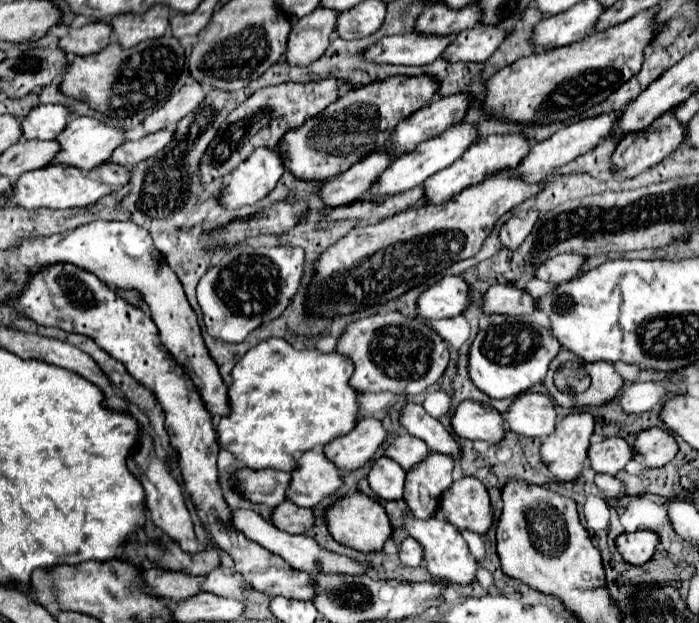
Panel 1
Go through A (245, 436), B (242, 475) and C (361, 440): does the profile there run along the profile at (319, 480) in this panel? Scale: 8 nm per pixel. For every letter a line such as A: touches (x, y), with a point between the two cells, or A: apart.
A: touches (302, 454)
B: touches (289, 485)
C: touches (331, 461)

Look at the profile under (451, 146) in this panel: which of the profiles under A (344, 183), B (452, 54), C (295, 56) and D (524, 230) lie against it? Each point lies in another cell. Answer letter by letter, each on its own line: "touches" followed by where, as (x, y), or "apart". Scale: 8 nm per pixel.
A: touches (379, 175)
B: apart
C: apart
D: apart

